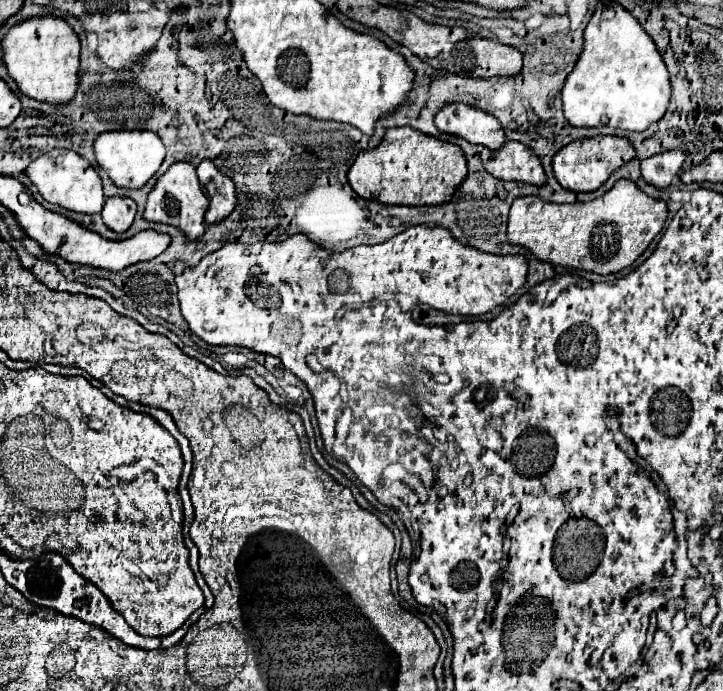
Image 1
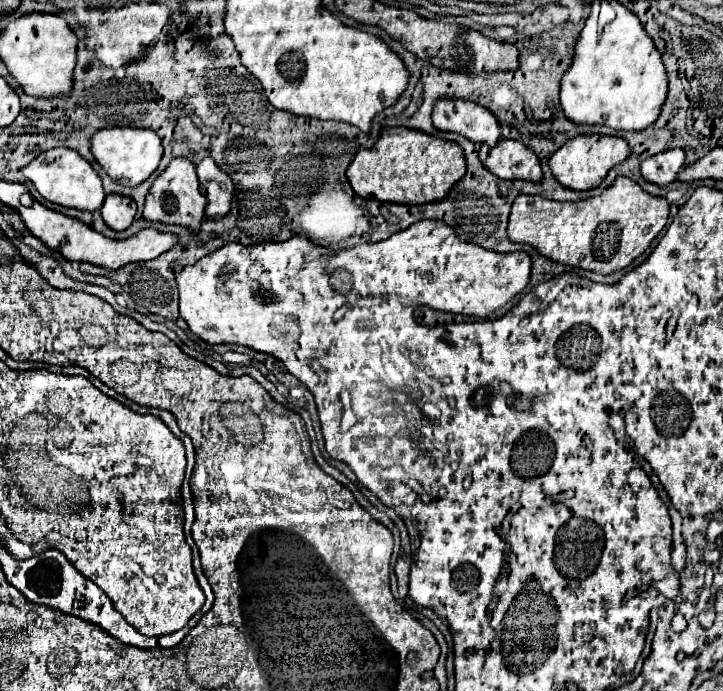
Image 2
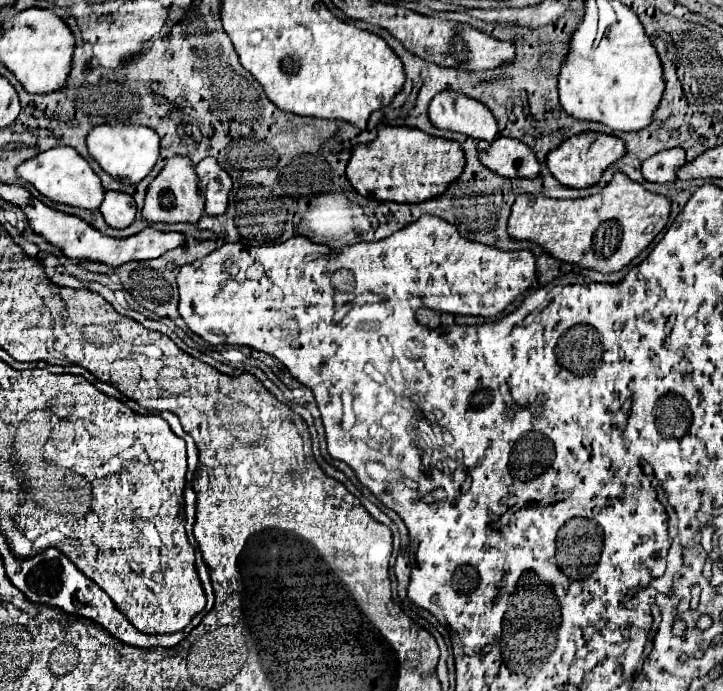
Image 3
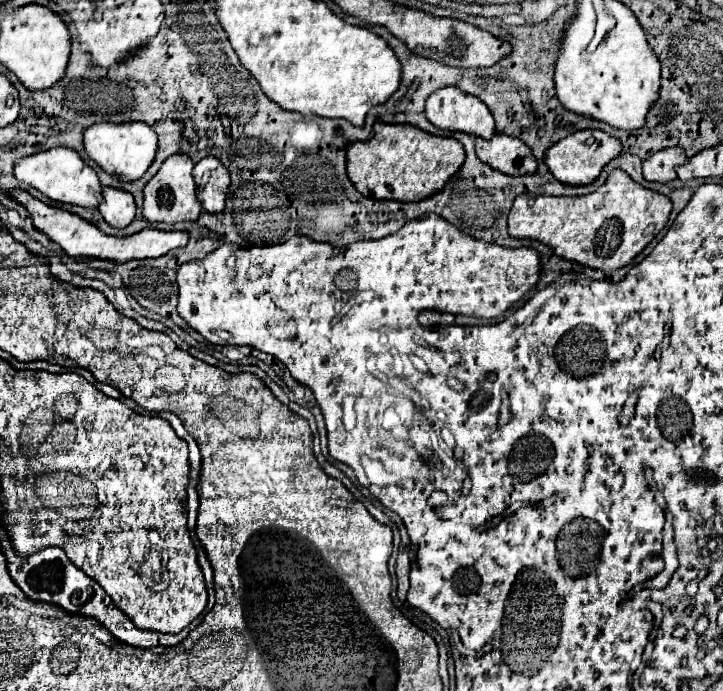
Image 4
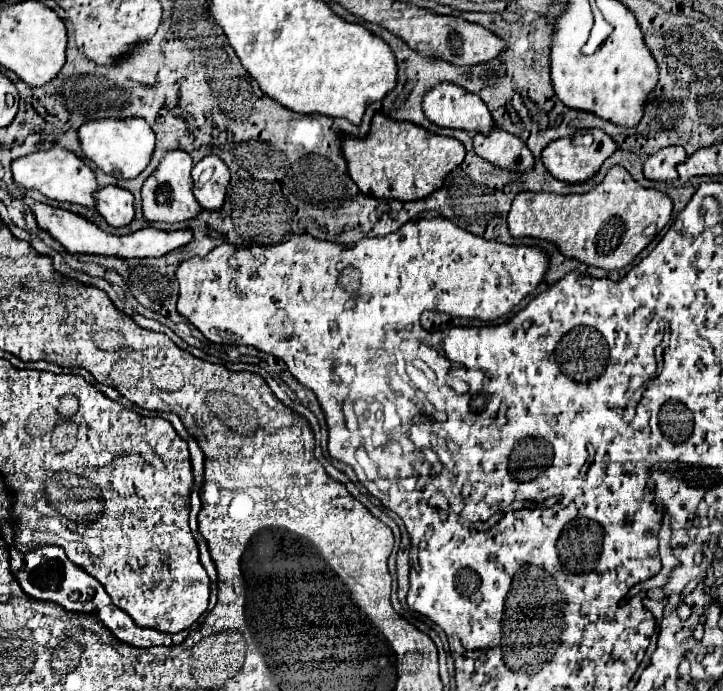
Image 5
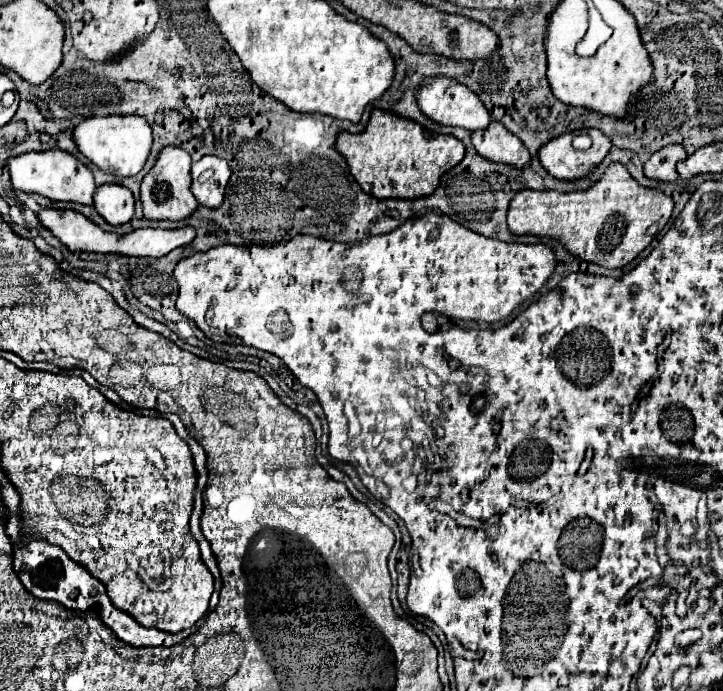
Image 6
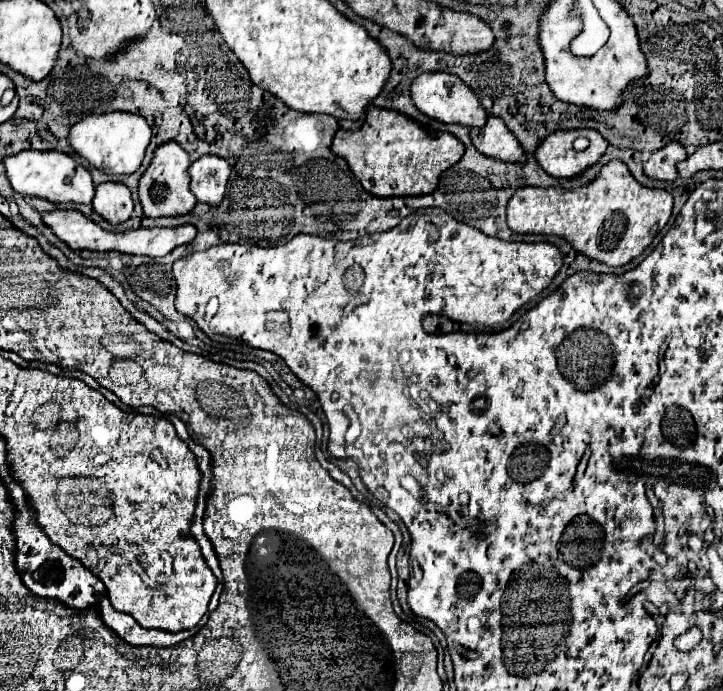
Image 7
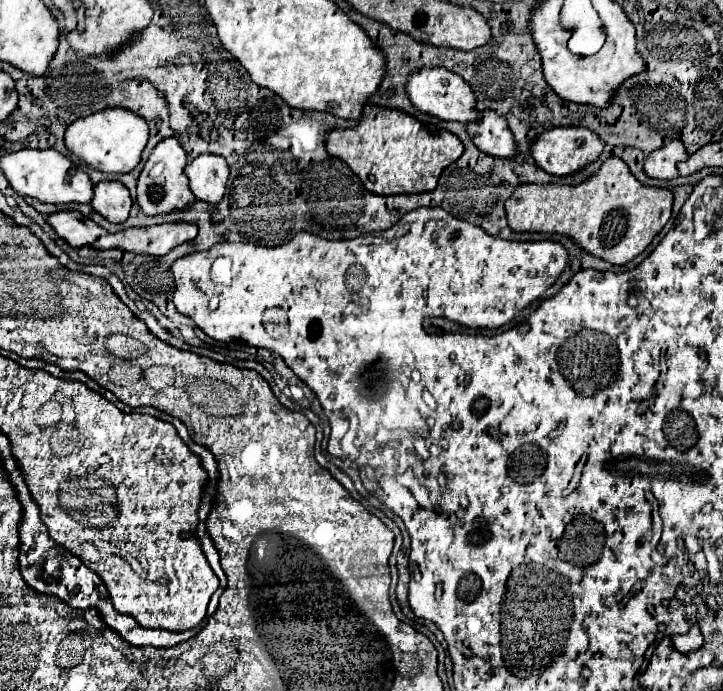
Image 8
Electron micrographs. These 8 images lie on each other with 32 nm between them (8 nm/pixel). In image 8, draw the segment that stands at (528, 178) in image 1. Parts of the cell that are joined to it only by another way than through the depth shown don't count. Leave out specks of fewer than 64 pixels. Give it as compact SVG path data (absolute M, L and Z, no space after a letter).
M484 110L480 124L468 124L468 134L476 144L476 148L488 156L508 160L514 160L518 156L516 140L510 128L504 124L502 116L496 116L496 112Z

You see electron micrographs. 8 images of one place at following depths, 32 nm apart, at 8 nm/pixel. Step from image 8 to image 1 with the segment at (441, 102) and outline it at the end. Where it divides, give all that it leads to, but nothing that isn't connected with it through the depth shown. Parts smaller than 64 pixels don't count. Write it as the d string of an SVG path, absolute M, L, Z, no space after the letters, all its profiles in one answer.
M448 104L448 108L436 114L434 122L440 132L466 138L472 144L484 144L490 150L498 150L506 144L498 120L478 108L468 108L468 104Z

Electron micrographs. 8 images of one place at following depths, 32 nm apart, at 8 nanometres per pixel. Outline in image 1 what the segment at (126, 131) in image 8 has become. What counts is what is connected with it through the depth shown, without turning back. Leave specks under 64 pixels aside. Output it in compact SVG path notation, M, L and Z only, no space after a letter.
M148 130L104 132L96 138L94 152L96 152L98 164L106 170L106 174L118 188L142 188L158 172L166 156L166 148L162 140Z

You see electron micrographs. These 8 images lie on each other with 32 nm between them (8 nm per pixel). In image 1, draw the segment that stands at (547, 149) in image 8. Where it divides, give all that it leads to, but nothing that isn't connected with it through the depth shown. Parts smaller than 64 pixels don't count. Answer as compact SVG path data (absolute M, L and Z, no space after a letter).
M596 136L596 138L586 138L572 142L564 146L556 156L554 156L554 174L556 180L572 190L572 192L594 192L598 190L614 170L624 166L626 162L636 158L634 146L628 142L628 138L622 136Z

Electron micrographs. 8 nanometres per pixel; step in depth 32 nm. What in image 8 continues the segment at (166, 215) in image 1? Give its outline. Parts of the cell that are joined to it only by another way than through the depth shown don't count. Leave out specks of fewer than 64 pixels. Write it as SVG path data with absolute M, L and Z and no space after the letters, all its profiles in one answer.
M176 138L162 140L150 154L140 178L138 178L138 204L146 216L170 214L174 210L184 210L196 202L194 194L188 188L188 178L184 168L188 164L188 154Z

